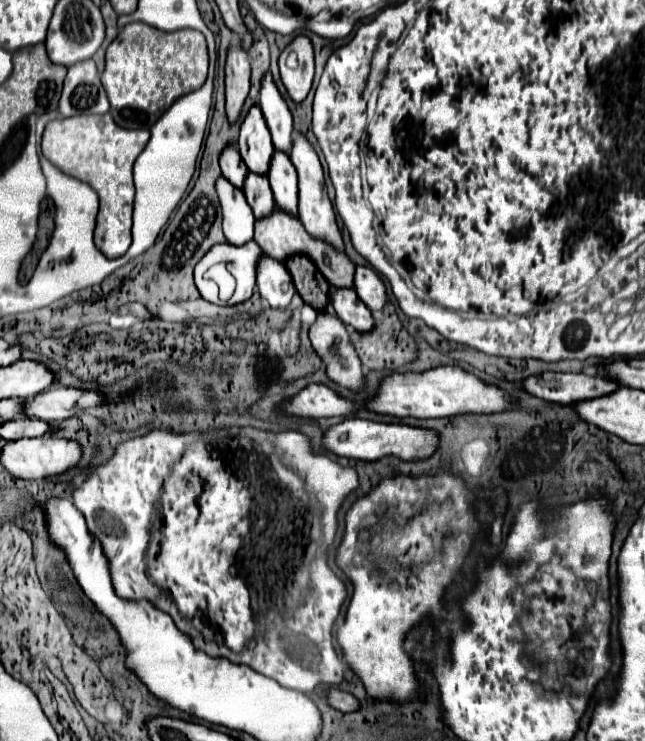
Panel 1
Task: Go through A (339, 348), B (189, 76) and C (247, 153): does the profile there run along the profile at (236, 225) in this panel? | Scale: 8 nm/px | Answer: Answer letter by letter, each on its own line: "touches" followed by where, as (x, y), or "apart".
A: apart
B: apart
C: apart

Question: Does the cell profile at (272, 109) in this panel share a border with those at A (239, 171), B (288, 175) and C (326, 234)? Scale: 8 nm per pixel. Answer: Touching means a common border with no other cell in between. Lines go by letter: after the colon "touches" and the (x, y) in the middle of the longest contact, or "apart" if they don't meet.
A: apart
B: touches (282, 151)
C: touches (291, 144)

